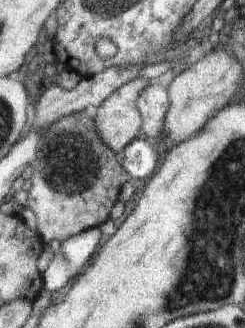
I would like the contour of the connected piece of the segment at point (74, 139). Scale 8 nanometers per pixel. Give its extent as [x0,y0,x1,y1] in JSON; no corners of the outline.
[25,112,131,243]

